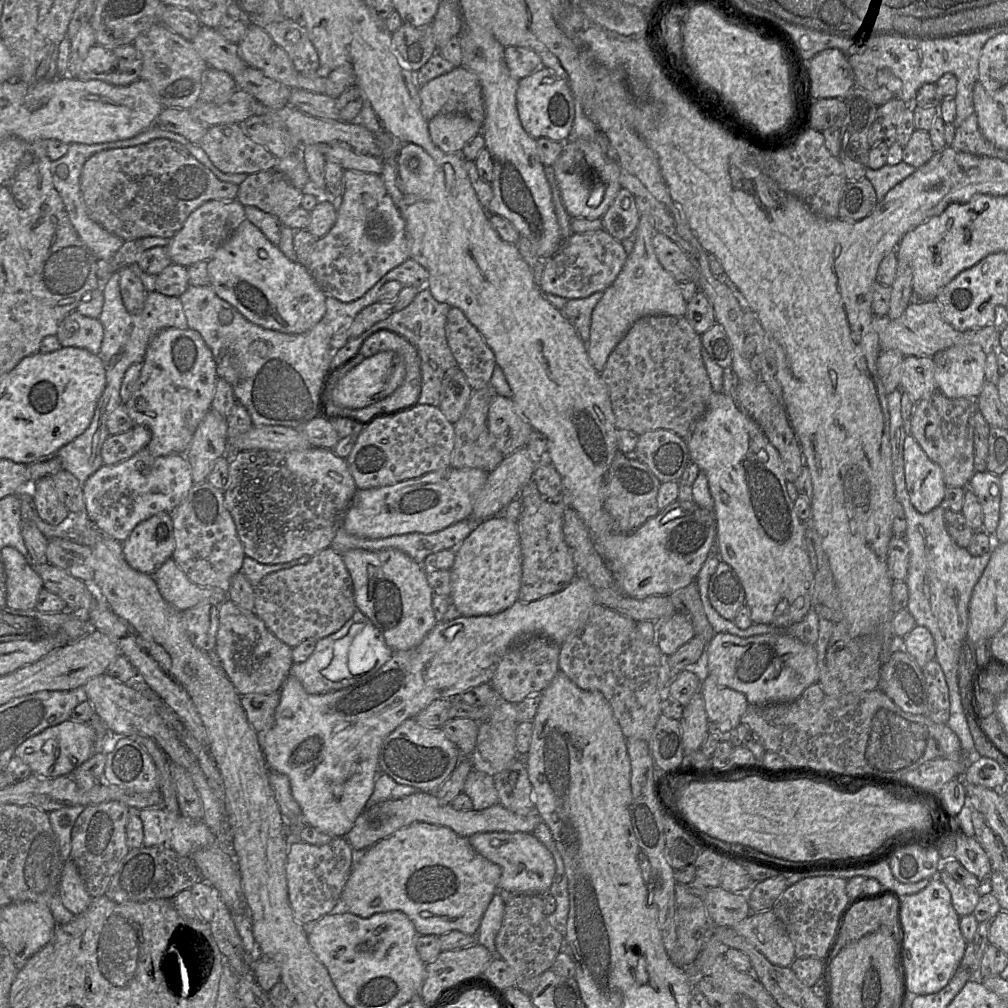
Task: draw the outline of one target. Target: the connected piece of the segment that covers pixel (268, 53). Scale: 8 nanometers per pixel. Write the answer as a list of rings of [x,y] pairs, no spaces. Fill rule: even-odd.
[[[248,23],[244,37],[237,44],[240,58],[264,75],[290,89],[305,89],[318,94],[326,92],[326,78],[298,72],[291,59],[270,35],[255,23]]]

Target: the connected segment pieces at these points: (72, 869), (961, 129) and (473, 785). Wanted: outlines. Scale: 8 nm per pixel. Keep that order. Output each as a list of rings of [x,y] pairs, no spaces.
[[[72,859],[64,862],[60,877],[59,895],[65,908],[74,916],[84,912],[91,903],[92,897],[89,895]]]
[[[975,112],[956,128],[955,138],[950,147],[981,156],[1000,158],[1006,155],[1006,150],[996,147],[983,136]]]
[[[472,770],[468,774],[463,793],[470,797],[473,810],[483,810],[499,803],[494,777],[481,770]]]

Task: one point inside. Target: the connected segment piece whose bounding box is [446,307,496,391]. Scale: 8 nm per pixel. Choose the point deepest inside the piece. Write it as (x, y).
(474, 357)

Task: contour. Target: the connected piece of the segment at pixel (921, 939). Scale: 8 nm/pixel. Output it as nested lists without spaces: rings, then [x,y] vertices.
[[[930,879],[921,891],[902,896],[904,927],[903,963],[907,974],[908,992],[928,995],[943,989],[960,965],[966,941],[959,928],[951,895],[940,879]]]

